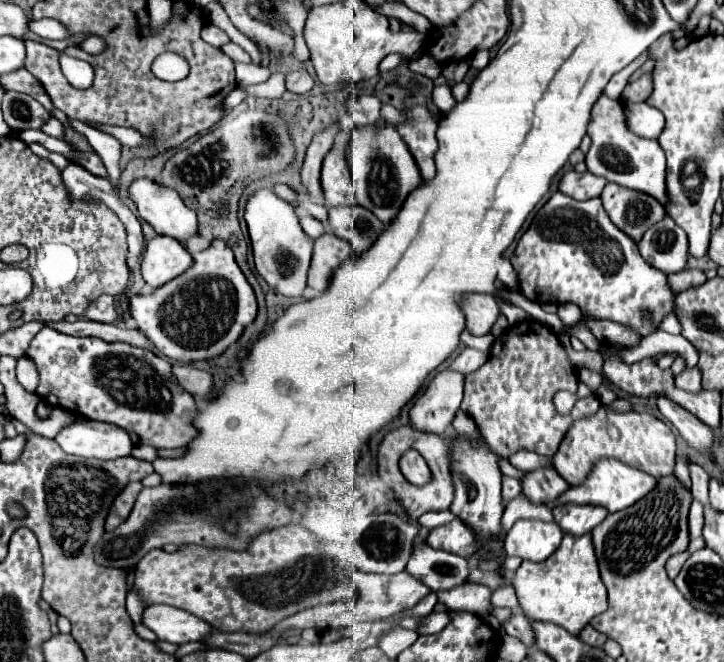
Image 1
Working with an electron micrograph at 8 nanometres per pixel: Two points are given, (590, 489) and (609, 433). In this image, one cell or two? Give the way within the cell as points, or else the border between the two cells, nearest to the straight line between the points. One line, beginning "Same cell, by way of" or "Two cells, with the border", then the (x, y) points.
Two cells, with the border (570, 487), (578, 486), (585, 482), (595, 462), (601, 458), (619, 460), (619, 462), (639, 470)

